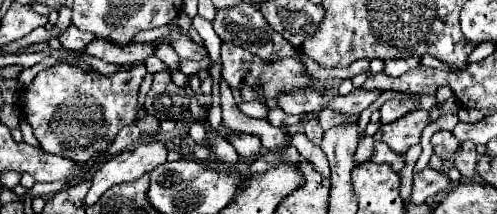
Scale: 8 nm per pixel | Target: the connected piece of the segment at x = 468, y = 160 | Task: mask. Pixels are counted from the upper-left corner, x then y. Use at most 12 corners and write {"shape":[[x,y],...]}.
{"shape":[[462,142],[454,168],[472,178],[478,162],[476,144]]}

